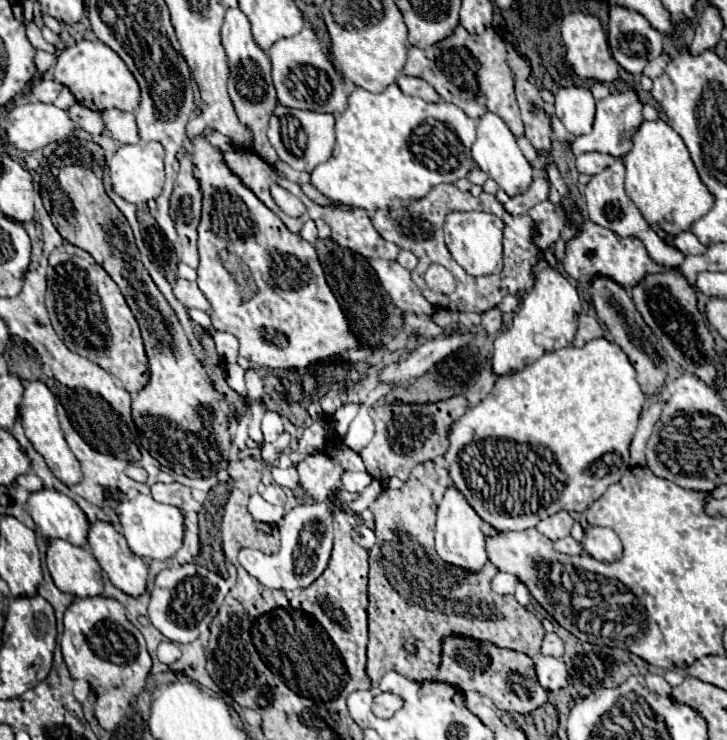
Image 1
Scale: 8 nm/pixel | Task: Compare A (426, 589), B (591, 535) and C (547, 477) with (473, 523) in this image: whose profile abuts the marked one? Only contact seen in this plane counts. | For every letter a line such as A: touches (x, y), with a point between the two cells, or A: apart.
A: touches (434, 542)
B: apart
C: touches (469, 504)

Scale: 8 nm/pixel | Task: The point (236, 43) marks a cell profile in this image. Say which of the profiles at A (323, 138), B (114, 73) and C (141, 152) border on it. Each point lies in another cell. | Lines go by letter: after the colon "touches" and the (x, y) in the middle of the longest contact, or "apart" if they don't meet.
A: touches (269, 120)
B: apart
C: apart

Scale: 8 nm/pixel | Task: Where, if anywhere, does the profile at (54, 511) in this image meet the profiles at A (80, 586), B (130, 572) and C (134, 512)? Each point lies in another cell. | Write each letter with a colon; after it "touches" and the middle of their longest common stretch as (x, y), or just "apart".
A: touches (68, 541)
B: touches (87, 533)
C: apart

